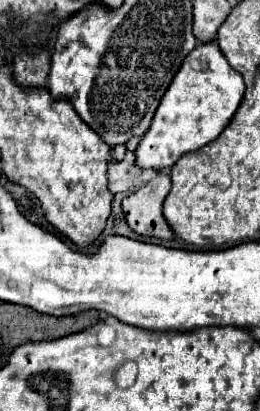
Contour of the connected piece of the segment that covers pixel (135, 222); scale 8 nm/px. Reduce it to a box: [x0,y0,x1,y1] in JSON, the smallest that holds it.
[123,173,175,239]

